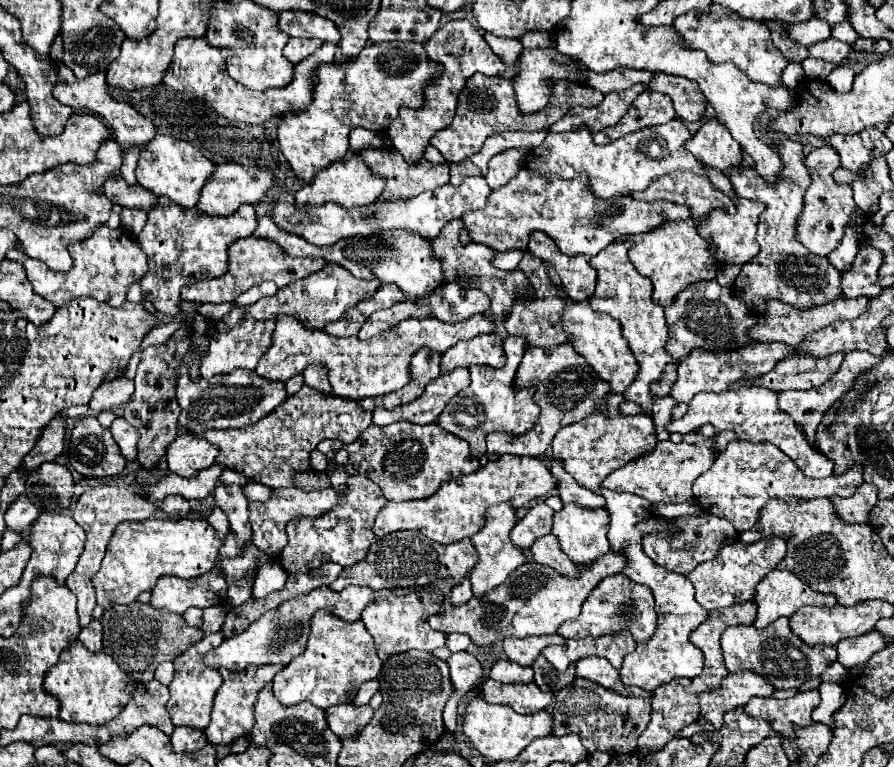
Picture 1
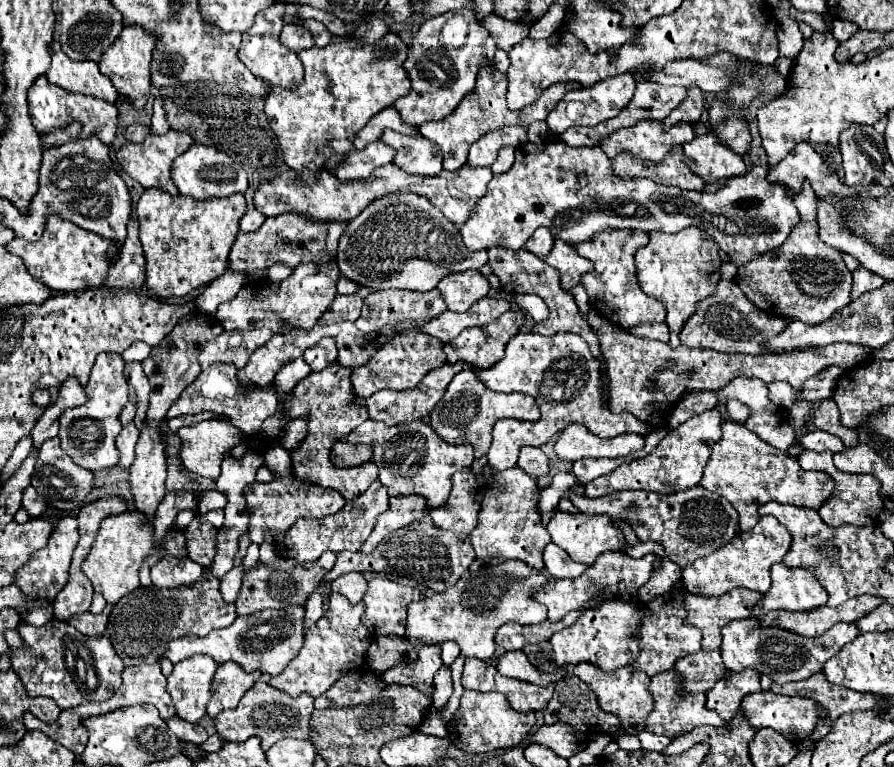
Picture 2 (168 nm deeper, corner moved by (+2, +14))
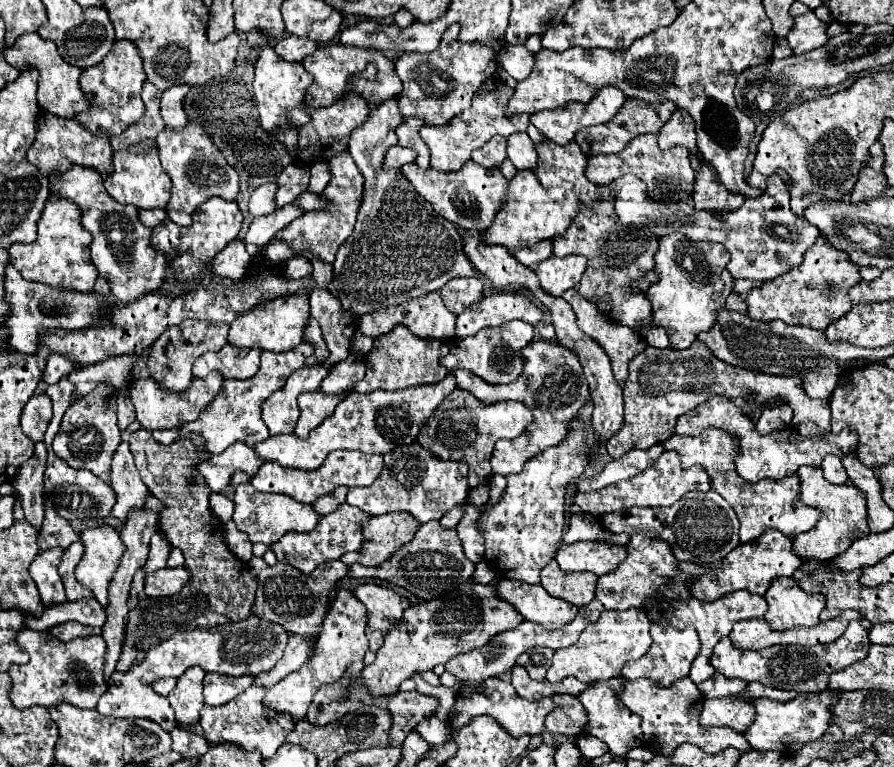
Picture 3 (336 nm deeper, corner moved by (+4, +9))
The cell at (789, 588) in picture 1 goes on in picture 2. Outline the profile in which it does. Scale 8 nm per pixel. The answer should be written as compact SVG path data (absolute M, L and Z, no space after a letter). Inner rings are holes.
M774 563L770 573L772 573L772 587L754 605L752 611L754 617L762 617L774 609L810 611L814 607L826 605L828 593L808 569L802 567L790 569L782 563Z

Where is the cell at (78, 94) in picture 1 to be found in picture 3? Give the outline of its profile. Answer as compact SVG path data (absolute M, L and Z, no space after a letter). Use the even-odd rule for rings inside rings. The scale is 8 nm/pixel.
M22 34L20 38L16 38L14 46L4 48L4 58L8 64L12 64L20 72L26 68L34 68L40 72L38 106L44 108L46 112L60 118L72 118L78 110L86 110L88 102L84 102L84 94L80 94L80 86L78 86L78 78L82 70L64 62L52 40L44 40L38 34Z

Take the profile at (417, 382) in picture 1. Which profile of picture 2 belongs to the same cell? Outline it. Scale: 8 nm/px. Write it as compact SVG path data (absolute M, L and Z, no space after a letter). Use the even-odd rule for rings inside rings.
M418 331L402 333L402 337L396 337L394 341L386 341L382 349L374 353L374 357L370 359L370 365L356 367L352 371L354 391L358 397L370 397L380 389L394 389L394 391L414 389L430 369L442 367L444 363L446 363L446 353L444 353L442 341Z

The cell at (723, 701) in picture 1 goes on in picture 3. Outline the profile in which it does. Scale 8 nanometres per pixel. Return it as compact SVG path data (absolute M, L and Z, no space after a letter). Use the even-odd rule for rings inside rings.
M728 696L728 698L706 698L704 708L700 714L700 724L704 728L710 726L726 726L738 732L746 732L748 726L754 722L754 710L752 702L740 698L740 696Z

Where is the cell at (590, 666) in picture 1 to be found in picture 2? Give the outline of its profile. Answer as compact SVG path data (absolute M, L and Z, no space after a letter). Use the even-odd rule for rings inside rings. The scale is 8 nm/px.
M590 663L574 665L574 673L594 689L594 693L598 695L598 703L602 705L604 711L616 713L618 717L622 717L622 729L614 729L614 733L610 733L612 737L618 733L638 735L640 731L646 729L646 717L654 709L654 697L648 691L650 677L646 673L636 671L630 665L618 667L614 671L604 671L604 669L598 669L598 665L590 665Z

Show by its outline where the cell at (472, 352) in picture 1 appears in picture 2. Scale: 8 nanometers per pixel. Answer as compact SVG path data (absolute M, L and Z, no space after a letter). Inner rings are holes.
M506 311L486 327L468 327L454 341L446 343L448 363L464 361L478 369L488 369L504 357L506 343L524 325L522 311Z

